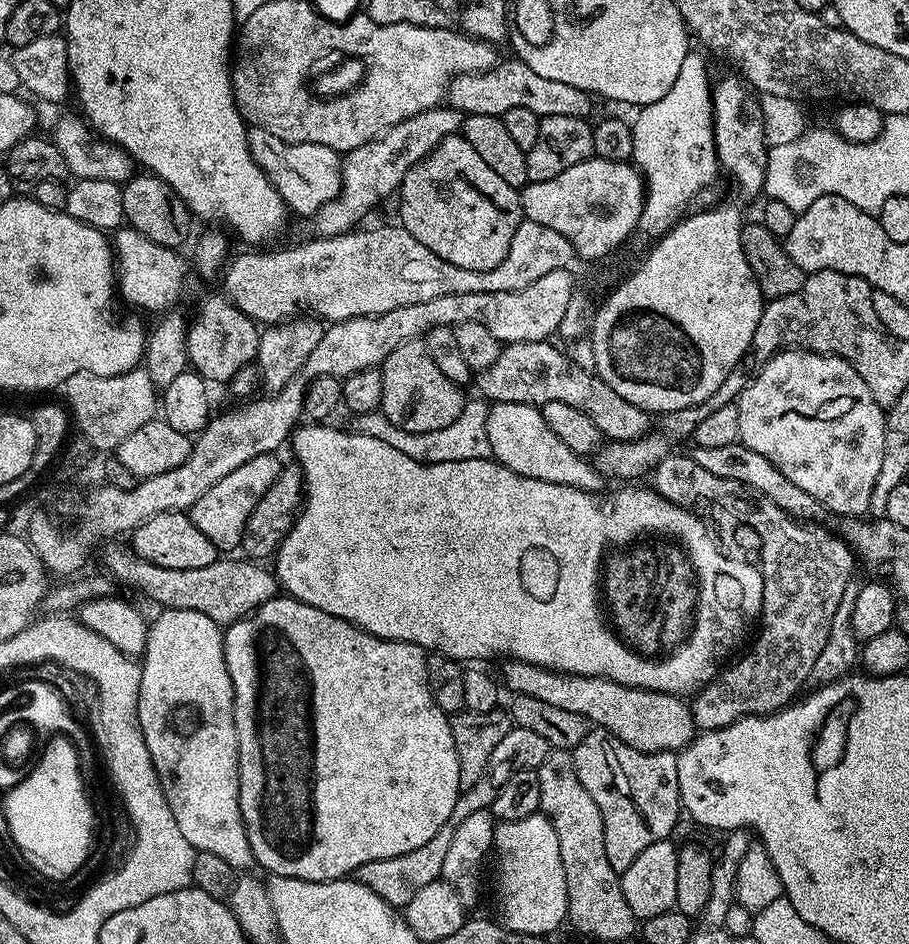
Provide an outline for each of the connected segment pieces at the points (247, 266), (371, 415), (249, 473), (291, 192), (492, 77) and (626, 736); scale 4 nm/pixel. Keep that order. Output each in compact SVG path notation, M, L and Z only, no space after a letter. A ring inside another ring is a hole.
M521 219L518 230L514 230L514 242L510 242L510 250L506 254L506 258L502 258L502 262L498 262L498 266L494 266L494 270L462 270L462 266L454 266L451 262L446 262L446 258L438 258L438 254L434 254L430 250L426 250L426 246L422 246L422 242L418 242L418 238L410 235L402 226L396 228L368 228L365 232L361 230L353 230L344 232L340 236L320 236L316 240L308 240L305 244L300 244L297 248L284 248L281 252L260 252L264 250L244 250L248 252L240 252L231 257L225 263L222 269L222 277L224 276L223 295L227 296L236 308L246 314L257 325L271 326L274 324L283 324L286 320L299 317L301 313L311 314L313 317L319 318L324 322L335 322L337 320L349 320L355 316L377 316L378 314L386 314L386 310L398 310L398 306L410 306L418 302L430 302L430 298L442 298L442 294L482 294L483 292L501 292L502 290L522 290L522 286L530 286L530 282L542 278L545 274L550 274L550 270L558 270L559 268L568 268L571 260L574 260L572 244L562 234L558 234L558 230L550 230L550 226L538 226L538 222L530 222Z
M469 399L465 403L462 414L458 414L458 418L454 418L454 422L450 422L450 426L442 426L442 430L426 430L425 432L402 430L402 426L394 426L394 422L390 422L390 418L386 418L379 410L353 415L350 428L351 431L379 438L380 441L394 446L394 450L402 450L402 454L407 454L408 457L423 464L487 460L492 455L486 430L489 405L483 399L475 399Z
M275 452L250 458L250 462L245 462L243 466L238 466L238 470L226 474L226 478L214 482L214 486L210 486L210 490L206 490L206 494L202 494L198 502L194 502L190 510L194 526L198 526L198 530L202 530L202 534L206 534L206 538L210 538L210 542L214 542L214 546L221 553L232 554L235 553L232 551L240 548L246 522L254 511L254 506L258 506L262 494L266 494L274 478L278 478L282 467L280 458Z
M252 128L248 133L248 145L254 162L270 178L274 190L284 199L285 209L297 212L300 216L315 217L326 202L340 195L341 153L330 146L317 144L291 144L282 142L282 138L274 138L270 130Z
M515 58L501 59L485 72L467 72L455 76L448 87L446 100L451 107L458 108L467 115L486 114L501 118L506 110L514 110L517 106L526 106L526 110L534 110L534 114L541 117L566 114L588 118L591 117L594 103L593 97L578 90L578 86L566 86L566 82L553 82L550 78L542 78L542 74L534 74L530 66Z
M505 659L501 678L516 696L538 698L546 706L570 710L593 725L605 728L614 738L643 752L675 752L688 747L694 739L692 709L683 704L679 695L655 692L645 688L631 688L603 676L572 676L569 672L555 672L530 662Z

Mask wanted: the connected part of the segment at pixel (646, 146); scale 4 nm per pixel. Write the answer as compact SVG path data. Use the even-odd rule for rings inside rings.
M689 50L674 86L658 102L639 109L631 121L634 134L632 160L644 177L646 199L640 215L639 231L659 237L679 217L678 213L718 172L716 143L712 133L712 89L708 68L696 50Z

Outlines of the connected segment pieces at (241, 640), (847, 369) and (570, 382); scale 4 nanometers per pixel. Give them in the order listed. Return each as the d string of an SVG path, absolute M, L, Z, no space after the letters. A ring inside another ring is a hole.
M287 594L277 595L276 599L266 601L261 608L256 608L250 615L227 625L223 629L223 634L224 657L230 670L230 682L234 686L234 726L236 727L236 749L238 750L238 774L240 775L240 809L250 842L252 859L257 865L261 864L265 868L265 873L274 876L293 876L295 880L309 880L310 882L343 880L349 874L355 873L361 864L386 858L398 858L398 854L410 854L410 850L418 850L418 846L430 842L430 838L434 838L434 834L438 834L438 830L442 830L442 822L446 822L450 818L450 810L454 810L454 802L460 797L462 789L458 778L458 754L454 750L452 721L449 713L442 711L438 702L434 702L434 698L430 694L427 678L428 657L425 649L418 647L417 644L401 640L383 640L334 614L326 614L326 610L318 610L314 606L306 606L306 602L301 600L293 600Z
M785 350L778 352L774 356L770 356L764 367L757 372L750 386L746 386L746 390L736 404L738 410L738 426L740 427L739 443L750 446L750 450L755 450L758 454L770 458L770 462L774 462L774 466L778 466L778 470L782 470L782 474L786 474L786 478L790 478L790 482L794 482L794 486L806 490L806 494L811 494L813 498L818 498L818 502L822 502L822 506L829 513L836 512L837 517L854 516L863 517L870 509L870 498L874 494L874 482L878 482L878 470L882 470L882 446L884 445L884 417L885 409L878 406L878 402L874 402L874 394L870 394L870 390L866 390L866 382L862 382L862 378L855 370L852 369L846 361L837 356L821 356L818 352L806 352L803 350Z
M548 340L503 345L494 366L479 373L478 380L479 395L488 402L537 406L543 406L546 402L566 402L566 406L574 406L574 410L582 410L582 414L590 417L605 441L636 440L650 431L649 413L626 402L622 394L610 390L606 381L595 372L582 370L582 366L574 363L567 351L559 352Z

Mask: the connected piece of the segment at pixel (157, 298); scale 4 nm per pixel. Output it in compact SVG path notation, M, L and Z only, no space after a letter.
M121 226L116 229L114 235L111 237L110 243L114 249L114 272L118 277L118 296L125 300L128 304L133 304L136 308L141 308L144 312L160 312L159 314L164 314L169 311L170 306L176 306L176 303L180 300L180 295L184 292L184 283L188 280L188 268L190 272L190 264L183 260L179 255L181 254L177 249L167 248L166 246L158 246L158 242L150 242L150 238L146 238L146 234L142 234L138 230L127 226Z

